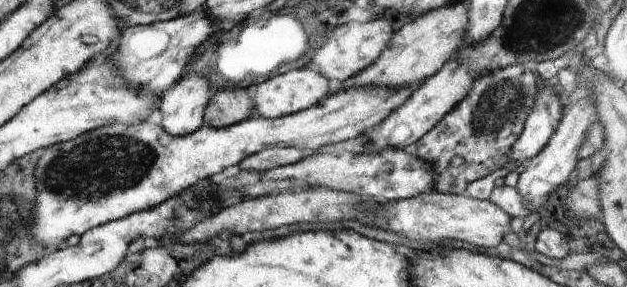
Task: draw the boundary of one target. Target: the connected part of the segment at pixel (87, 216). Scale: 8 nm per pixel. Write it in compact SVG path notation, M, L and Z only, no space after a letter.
M418 85L407 86L401 90L387 88L349 88L339 93L328 94L316 106L275 120L267 120L252 116L248 120L229 126L213 128L203 126L187 136L171 136L161 126L147 121L137 124L113 122L109 126L101 126L91 132L79 134L72 140L49 146L42 150L35 168L34 218L29 228L29 238L37 242L45 250L56 249L59 243L73 235L82 237L87 230L99 227L107 222L126 218L131 214L145 212L180 195L181 192L208 181L214 174L224 171L230 166L239 165L253 154L269 147L299 148L307 153L322 151L340 145L343 141L357 138L371 128L381 126L381 122L397 110L407 98L413 94Z

